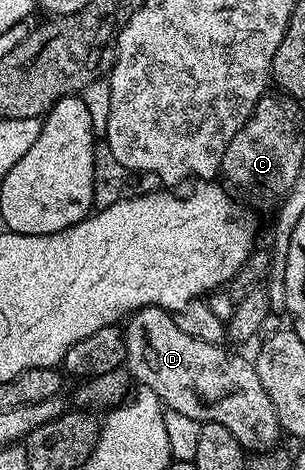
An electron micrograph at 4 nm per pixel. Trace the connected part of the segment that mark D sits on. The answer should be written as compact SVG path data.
M143 307L141 311L133 311L127 316L122 330L127 374L139 386L149 387L167 410L194 417L194 421L199 423L217 423L230 429L248 453L270 451L279 444L276 442L282 438L282 432L278 413L274 413L274 401L266 397L266 389L262 389L262 381L258 381L256 365L251 358L243 359L232 351L223 351L221 344L210 344L184 333L176 324L176 315L163 311L161 307Z

